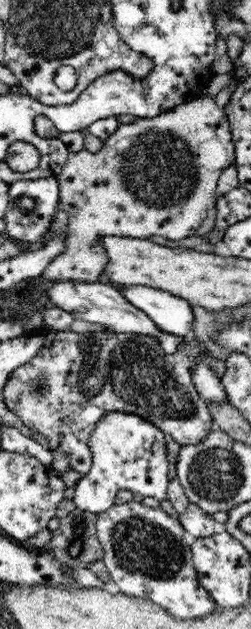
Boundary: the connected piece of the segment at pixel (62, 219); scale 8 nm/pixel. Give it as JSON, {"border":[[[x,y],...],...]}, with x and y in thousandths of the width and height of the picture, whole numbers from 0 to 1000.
{"border":[[[797,149],[781,156],[753,159],[717,167],[697,176],[665,178],[661,181],[622,183],[610,188],[550,188],[534,194],[510,197],[478,197],[478,202],[454,208],[438,218],[406,224],[406,237],[390,243],[359,243],[327,238],[275,242],[267,258],[251,262],[239,278],[223,281],[239,299],[239,323],[235,334],[223,337],[219,351],[207,353],[203,364],[179,375],[179,383],[167,391],[191,386],[191,382],[215,377],[267,377],[267,390],[255,402],[203,417],[187,428],[167,434],[163,442],[175,444],[183,453],[203,453],[207,448],[390,448],[398,440],[426,431],[434,410],[426,396],[410,393],[414,378],[522,378],[590,382],[614,374],[633,377],[661,377],[685,383],[717,380],[749,380],[749,377],[777,375],[773,367],[805,358],[821,345],[829,329],[853,324],[861,310],[861,297],[873,289],[873,281],[900,269],[932,261],[936,256],[936,221],[924,219],[920,197],[908,196],[908,188],[892,180],[892,173],[869,170],[853,154]]]}

